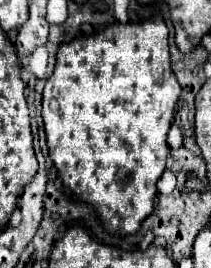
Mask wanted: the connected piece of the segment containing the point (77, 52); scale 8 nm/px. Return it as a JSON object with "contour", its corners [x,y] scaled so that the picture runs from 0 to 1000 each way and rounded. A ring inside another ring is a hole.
{"contour":[[[725,67],[678,90],[555,82],[469,127],[355,142],[280,179],[261,261],[204,336],[199,440],[232,582],[270,649],[384,754],[441,769],[517,873],[640,873],[668,828],[725,791],[744,672],[801,582],[791,493],[810,478],[820,403],[858,358],[801,231],[791,134],[782,82]],[[251,373],[270,381],[270,410],[242,403]]]}

